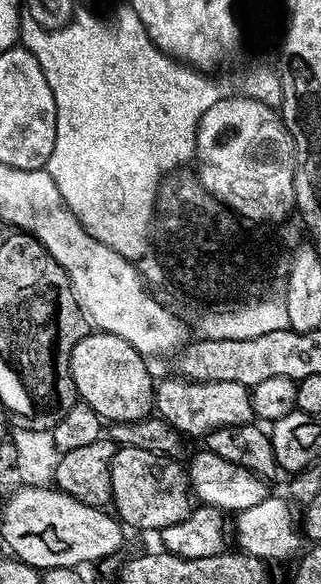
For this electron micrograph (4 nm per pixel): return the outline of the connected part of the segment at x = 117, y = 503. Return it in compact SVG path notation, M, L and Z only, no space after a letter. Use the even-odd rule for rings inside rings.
M119 446L112 461L112 500L117 518L127 528L161 532L163 528L184 522L192 510L188 479L178 467L158 468L159 456L147 449ZM191 499L191 503L190 503ZM130 526L130 527L129 527Z

